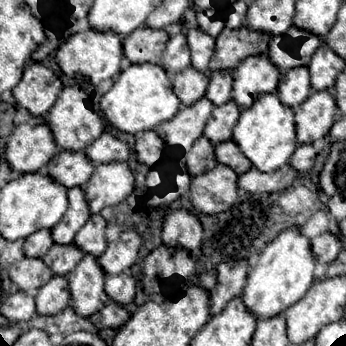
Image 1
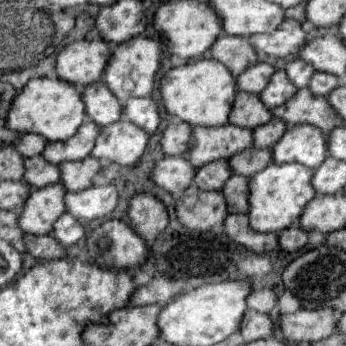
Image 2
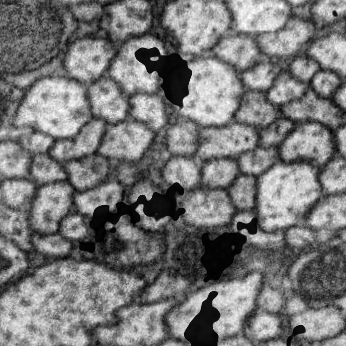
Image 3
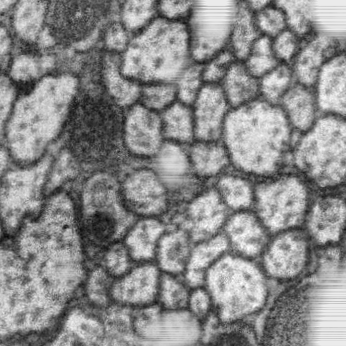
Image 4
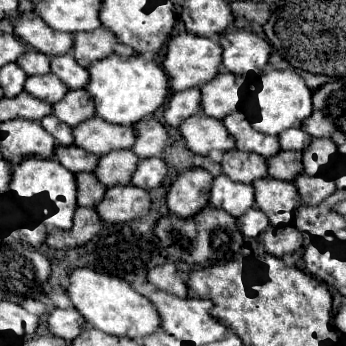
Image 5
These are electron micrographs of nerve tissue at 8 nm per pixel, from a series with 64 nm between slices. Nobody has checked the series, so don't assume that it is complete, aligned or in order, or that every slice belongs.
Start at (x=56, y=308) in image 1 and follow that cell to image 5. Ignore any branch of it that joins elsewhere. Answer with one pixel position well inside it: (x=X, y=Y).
(x=310, y=190)

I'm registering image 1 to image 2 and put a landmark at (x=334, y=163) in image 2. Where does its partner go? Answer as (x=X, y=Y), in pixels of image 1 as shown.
(x=294, y=67)

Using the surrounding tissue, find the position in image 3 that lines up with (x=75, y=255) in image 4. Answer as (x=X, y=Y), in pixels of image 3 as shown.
(x=87, y=267)

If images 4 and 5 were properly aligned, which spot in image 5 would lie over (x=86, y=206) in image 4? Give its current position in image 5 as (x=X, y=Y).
(x=208, y=258)

